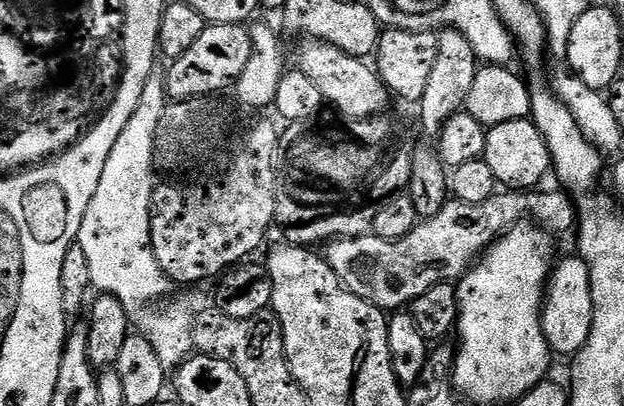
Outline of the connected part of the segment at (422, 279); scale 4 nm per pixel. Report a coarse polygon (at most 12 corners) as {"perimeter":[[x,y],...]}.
{"perimeter":[[564,191],[446,200],[398,241],[333,239],[325,261],[359,299],[401,311],[456,282],[530,217],[574,228]]}

